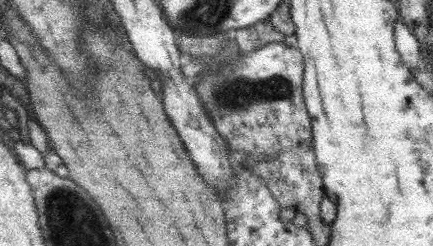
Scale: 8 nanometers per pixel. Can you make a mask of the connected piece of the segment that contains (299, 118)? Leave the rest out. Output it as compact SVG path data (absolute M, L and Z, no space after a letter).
M268 43L257 51L241 52L234 65L195 82L210 118L228 141L237 166L247 156L264 160L281 150L313 144L312 116L304 98L305 71L304 53L299 48Z

